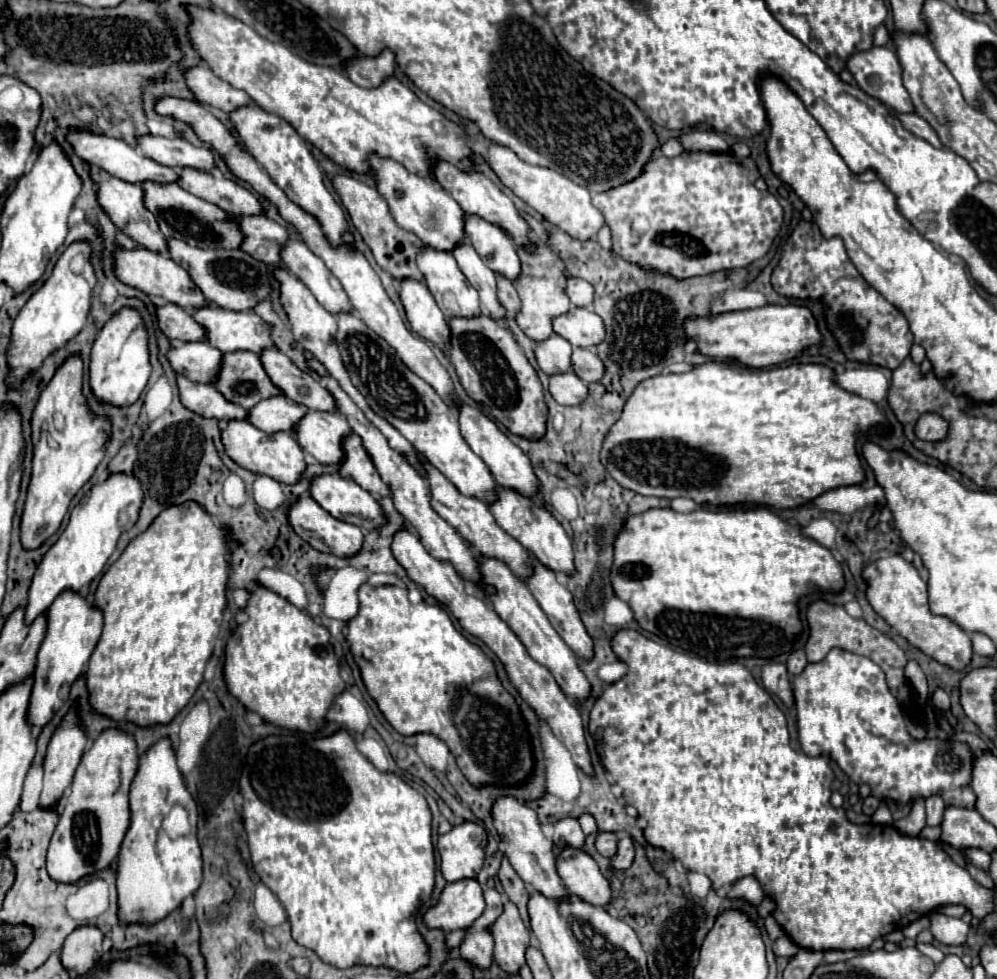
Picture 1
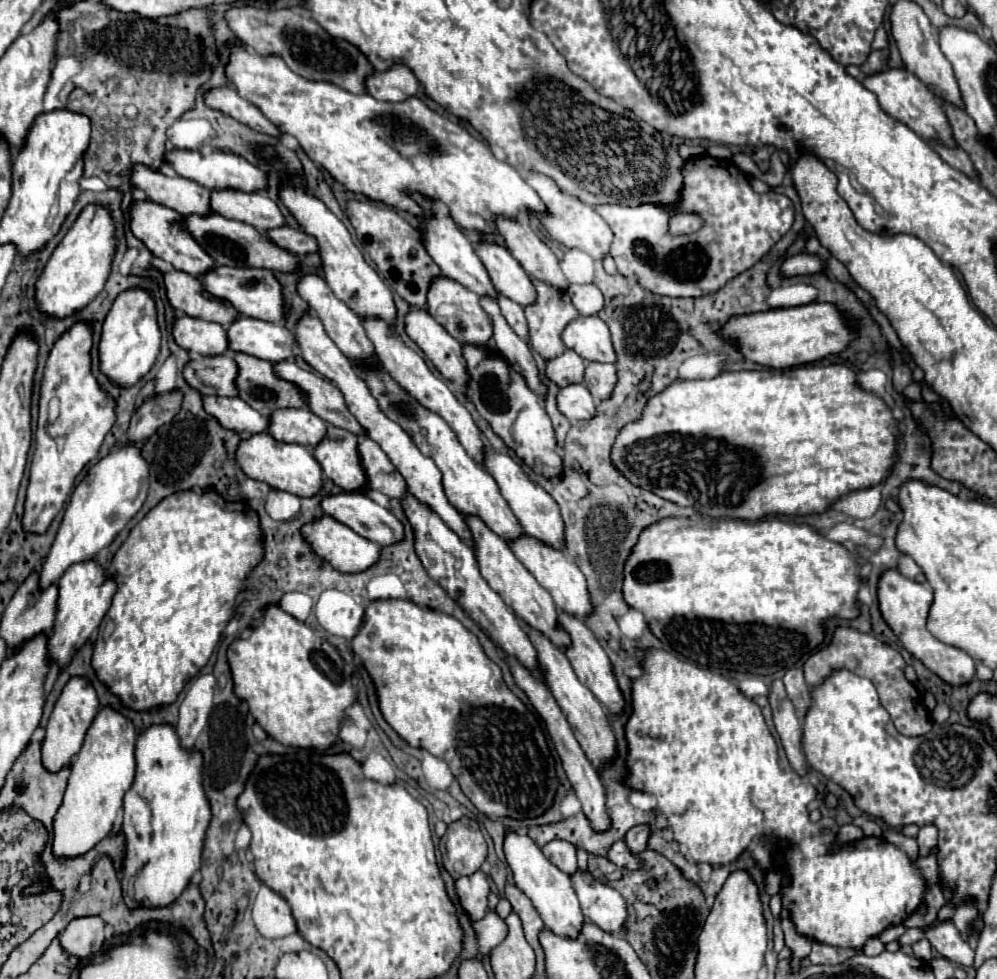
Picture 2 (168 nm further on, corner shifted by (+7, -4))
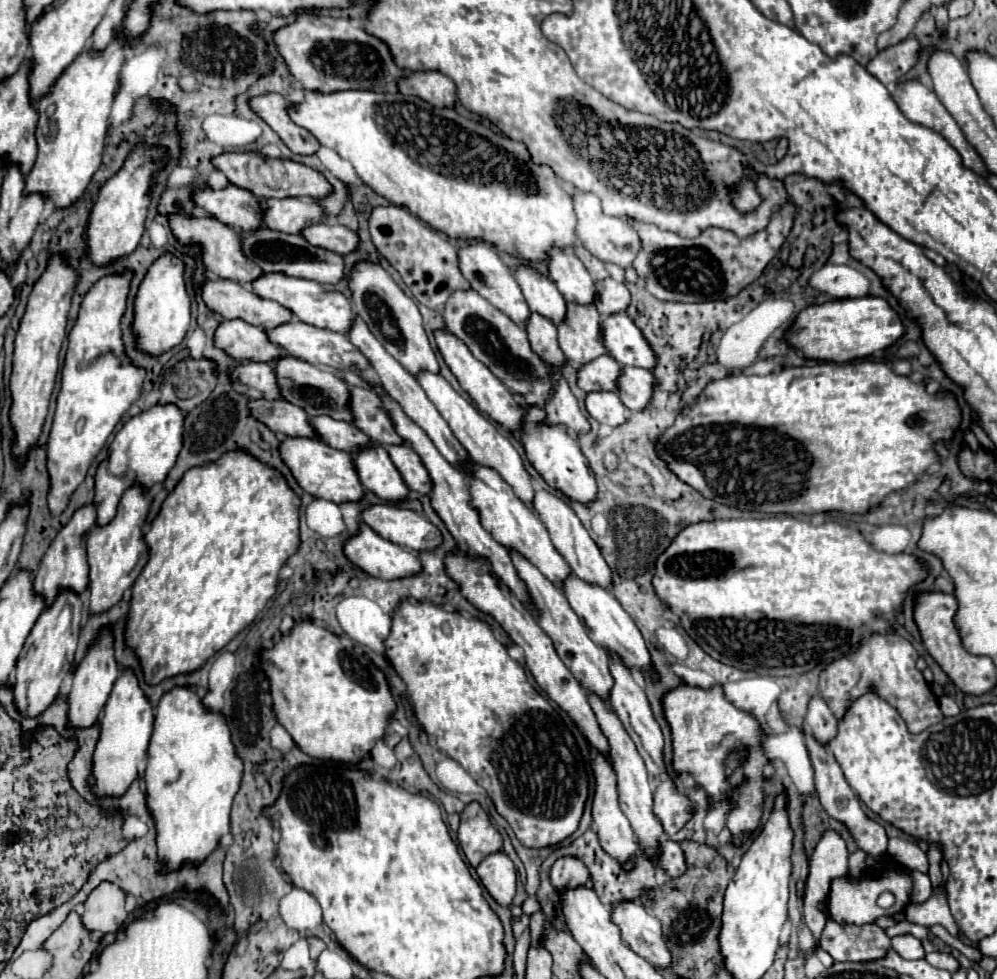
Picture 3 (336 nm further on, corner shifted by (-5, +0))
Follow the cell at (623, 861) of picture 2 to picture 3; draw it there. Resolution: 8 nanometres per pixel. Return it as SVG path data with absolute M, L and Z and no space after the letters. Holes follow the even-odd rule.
M666 838L662 842L662 852L658 856L658 866L666 872L666 876L670 878L678 878L686 872L686 860L684 860L684 852L680 848L678 842L672 842L670 838Z

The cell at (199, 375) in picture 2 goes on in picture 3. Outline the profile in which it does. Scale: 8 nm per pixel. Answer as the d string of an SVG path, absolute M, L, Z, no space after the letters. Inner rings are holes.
M244 362L240 368L234 370L232 376L236 392L248 398L266 398L266 400L280 400L282 394L278 390L274 364L264 362Z

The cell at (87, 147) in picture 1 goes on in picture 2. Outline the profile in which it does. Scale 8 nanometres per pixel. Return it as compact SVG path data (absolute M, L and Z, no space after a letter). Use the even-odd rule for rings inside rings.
M134 164L130 182L138 190L146 192L152 202L168 206L182 216L210 212L210 190L194 180L182 176L170 178L144 164Z

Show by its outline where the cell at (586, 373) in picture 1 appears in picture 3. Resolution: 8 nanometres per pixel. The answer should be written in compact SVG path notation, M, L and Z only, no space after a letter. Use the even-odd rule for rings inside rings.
M628 366L622 370L622 376L618 380L618 396L628 410L640 412L650 404L656 382L658 380L650 370Z

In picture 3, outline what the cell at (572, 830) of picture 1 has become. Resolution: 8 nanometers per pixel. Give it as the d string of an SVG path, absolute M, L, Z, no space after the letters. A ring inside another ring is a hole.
M560 858L552 866L550 872L550 882L556 890L556 894L564 894L566 890L574 890L578 886L584 886L588 882L588 870L578 858Z

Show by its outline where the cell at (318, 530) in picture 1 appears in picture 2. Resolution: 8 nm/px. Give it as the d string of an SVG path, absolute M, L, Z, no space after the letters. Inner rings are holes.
M326 514L304 524L300 528L300 534L322 560L326 560L332 568L336 568L340 572L362 572L362 570L370 568L374 562L378 562L378 554L380 554L378 544L358 536L354 530L350 530L348 526L340 524L338 520L326 516Z

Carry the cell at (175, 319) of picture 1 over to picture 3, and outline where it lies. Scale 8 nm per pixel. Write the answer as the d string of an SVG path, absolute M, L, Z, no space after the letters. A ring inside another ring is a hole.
M222 320L214 334L214 342L238 362L278 362L278 358L286 356L278 344L270 342L264 328L244 320Z

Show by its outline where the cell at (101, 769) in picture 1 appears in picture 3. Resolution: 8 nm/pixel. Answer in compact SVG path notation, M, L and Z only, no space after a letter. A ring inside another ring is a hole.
M124 668L114 682L112 694L104 706L100 718L100 740L94 752L94 782L92 792L96 796L120 796L138 776L138 762L144 758L154 726L154 708L138 684L136 674Z

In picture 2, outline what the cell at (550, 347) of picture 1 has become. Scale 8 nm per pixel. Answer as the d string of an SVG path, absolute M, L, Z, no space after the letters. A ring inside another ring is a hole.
M564 350L558 358L546 360L546 376L556 386L578 384L584 378L584 360L574 350Z

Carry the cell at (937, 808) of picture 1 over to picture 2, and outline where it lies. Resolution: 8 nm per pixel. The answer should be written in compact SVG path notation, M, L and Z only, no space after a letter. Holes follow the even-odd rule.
M934 824L922 826L916 840L918 840L918 846L920 846L920 856L926 856L930 852L930 848L934 848L936 842L938 842L938 828Z

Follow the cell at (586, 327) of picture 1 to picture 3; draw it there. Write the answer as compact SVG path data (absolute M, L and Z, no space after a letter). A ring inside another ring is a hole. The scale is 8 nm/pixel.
M626 312L608 316L602 322L602 334L608 354L614 356L620 366L638 366L648 370L656 366L656 354L652 346Z

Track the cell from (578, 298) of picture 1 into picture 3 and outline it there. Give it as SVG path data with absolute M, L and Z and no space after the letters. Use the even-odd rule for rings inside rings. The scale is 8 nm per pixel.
M606 278L602 282L596 284L598 288L598 300L596 300L596 308L602 316L610 316L616 312L622 312L630 306L630 292L624 284Z

